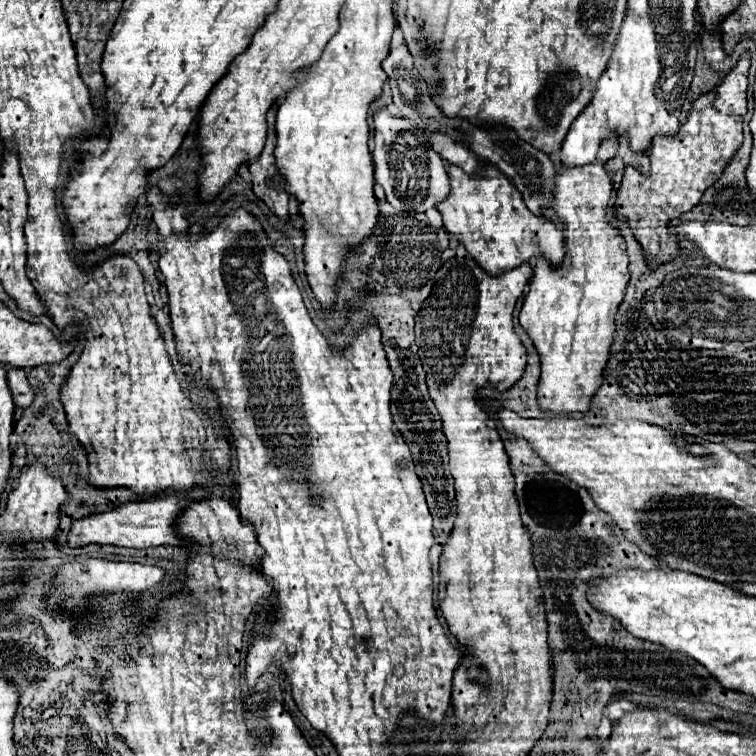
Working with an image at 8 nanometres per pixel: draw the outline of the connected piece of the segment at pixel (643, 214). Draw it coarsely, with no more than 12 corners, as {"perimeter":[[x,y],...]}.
{"perimeter":[[749,54],[623,172],[615,214],[651,270],[681,254],[669,222],[743,142]]}

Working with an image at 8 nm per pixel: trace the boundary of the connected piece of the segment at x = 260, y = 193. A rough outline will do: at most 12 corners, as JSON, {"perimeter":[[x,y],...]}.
{"perimeter":[[275,106],[267,114],[269,134],[249,164],[253,192],[289,222],[289,196],[275,168]]}

